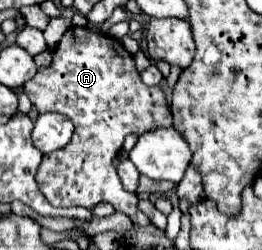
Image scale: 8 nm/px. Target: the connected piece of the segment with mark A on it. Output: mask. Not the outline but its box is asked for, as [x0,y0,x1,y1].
[24,26,172,226]

